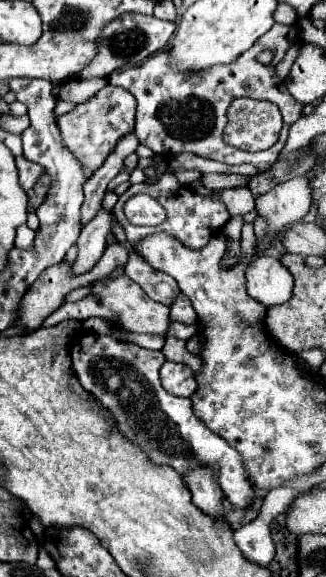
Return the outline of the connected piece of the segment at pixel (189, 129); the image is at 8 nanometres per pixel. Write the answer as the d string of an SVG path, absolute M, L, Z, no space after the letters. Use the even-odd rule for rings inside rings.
M275 24L261 40L257 40L243 56L239 56L233 64L225 66L213 66L199 74L187 76L181 72L175 72L169 68L169 50L157 52L151 58L147 58L141 66L135 68L123 68L121 72L113 72L109 76L109 82L113 86L121 86L129 90L137 98L137 124L135 124L135 136L139 144L151 148L155 154L159 150L169 150L171 154L179 154L179 148L191 148L191 152L197 152L201 158L225 162L225 164L243 164L243 162L269 162L269 168L277 162L281 148L287 140L289 126L301 116L303 104L299 104L287 90L285 82L277 80L275 66L283 60L287 48L297 42L299 32L295 26L283 26ZM271 48L275 52L275 58L269 66L263 66L255 60L255 56L261 50ZM233 98L265 98L269 102L275 102L283 114L283 130L279 136L279 142L271 146L269 150L261 152L243 152L227 146L221 140L223 128L227 124L227 108Z

